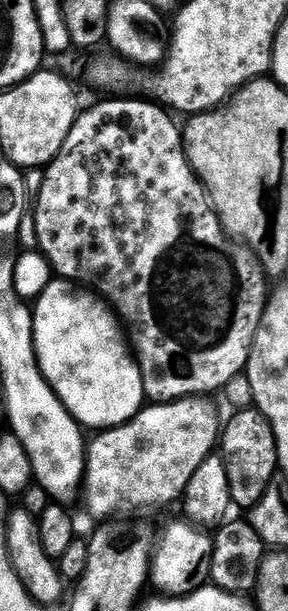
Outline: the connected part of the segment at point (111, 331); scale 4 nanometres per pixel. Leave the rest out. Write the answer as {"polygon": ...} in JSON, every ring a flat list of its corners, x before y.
{"polygon":[[53,279,35,301,33,342,41,374,57,392,57,398,65,404,77,424,86,430,104,431,123,425,140,413,146,404,141,366,137,364,130,342,123,332,122,322,108,300,102,299,96,292,71,281]]}

